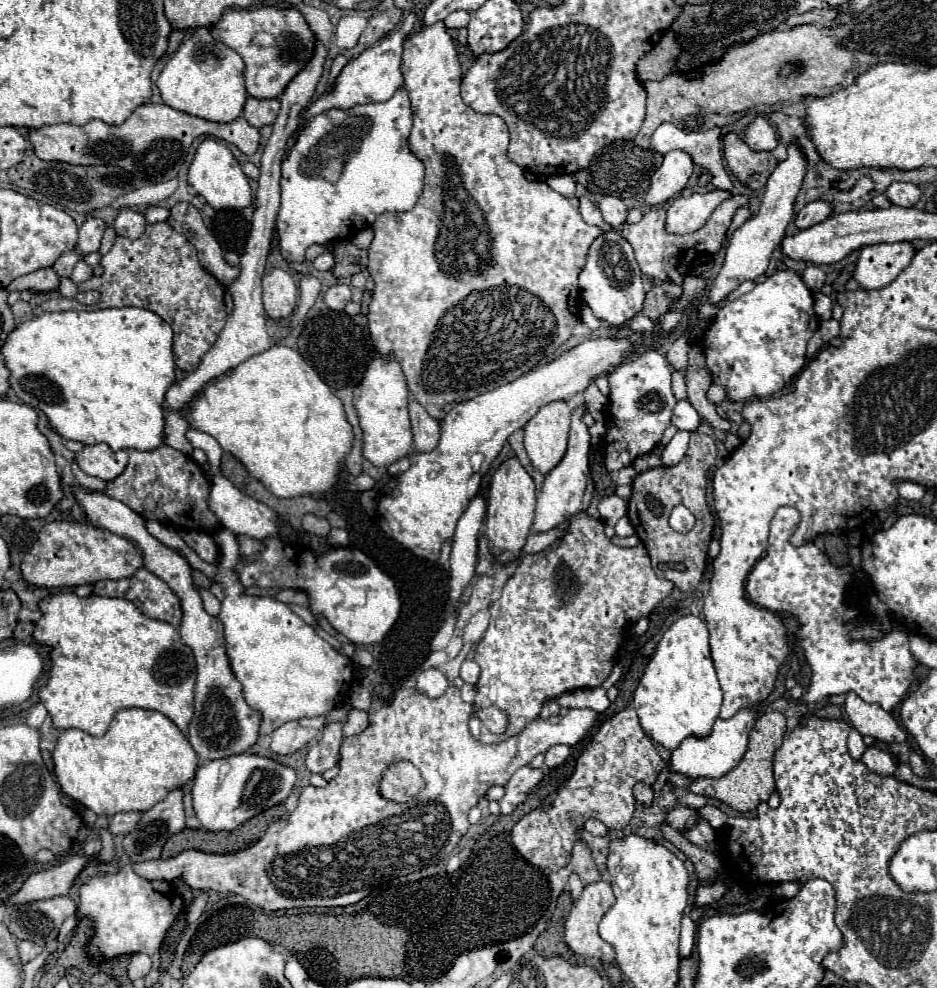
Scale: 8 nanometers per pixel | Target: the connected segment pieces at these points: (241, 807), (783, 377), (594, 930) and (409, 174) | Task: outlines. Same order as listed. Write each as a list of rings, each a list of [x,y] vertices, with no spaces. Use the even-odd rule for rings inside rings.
[[[240,753],[224,759],[208,761],[198,767],[192,787],[194,811],[208,831],[232,831],[244,821],[256,817],[258,813],[282,803],[288,799],[296,783],[296,771],[268,757]]]
[[[784,269],[718,311],[706,329],[704,355],[712,381],[726,389],[730,401],[768,397],[802,371],[806,365],[806,343],[818,329],[812,305],[812,293],[802,277]]]
[[[600,881],[600,883],[590,883],[584,887],[582,895],[574,901],[574,907],[564,923],[564,939],[566,945],[580,957],[596,957],[602,961],[614,961],[614,947],[610,943],[606,943],[600,935],[598,935],[598,923],[604,917],[604,913],[614,905],[614,893],[610,883]]]
[[[400,87],[392,99],[384,103],[356,105],[350,111],[330,109],[302,123],[294,147],[286,161],[282,161],[282,205],[276,219],[276,233],[280,253],[288,263],[304,263],[306,249],[314,243],[326,243],[332,239],[348,239],[362,229],[368,229],[372,221],[386,211],[408,211],[416,205],[422,193],[424,165],[410,153],[408,135],[412,129],[412,109],[404,87]],[[344,155],[350,161],[344,165]]]

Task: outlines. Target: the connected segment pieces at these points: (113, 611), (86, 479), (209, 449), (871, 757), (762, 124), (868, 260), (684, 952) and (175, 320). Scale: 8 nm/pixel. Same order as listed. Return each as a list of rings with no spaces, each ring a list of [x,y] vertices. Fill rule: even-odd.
[[[62,591],[44,597],[40,603],[40,621],[34,625],[34,641],[50,647],[50,673],[46,687],[40,689],[40,703],[48,709],[56,729],[80,729],[94,737],[102,737],[116,711],[126,707],[152,709],[166,715],[186,735],[194,715],[194,683],[196,663],[192,649],[180,641],[174,625],[142,615],[126,599],[110,597],[76,597]]]
[[[76,463],[72,465],[72,471],[74,471],[74,475],[76,475],[76,479],[78,479],[78,483],[80,483],[82,487],[92,489],[92,491],[106,491],[106,483],[104,483],[102,479],[96,479],[96,477],[90,477],[90,475],[82,473]]]
[[[188,429],[188,431],[186,431],[186,439],[188,439],[194,447],[202,449],[202,451],[208,455],[208,461],[214,461],[214,473],[218,473],[222,449],[220,449],[220,445],[216,443],[216,439],[212,439],[212,437],[206,435],[206,433],[194,431],[194,429]]]
[[[868,747],[862,755],[862,761],[866,763],[868,769],[872,769],[878,775],[894,775],[896,767],[898,767],[898,765],[894,765],[892,755],[878,747]]]
[[[764,117],[754,119],[744,129],[744,133],[746,133],[746,143],[748,143],[748,147],[752,151],[772,151],[778,145],[776,133],[774,133],[772,125]]]
[[[878,243],[860,249],[854,279],[862,289],[882,289],[910,265],[914,257],[912,243]]]
[[[684,917],[682,919],[682,933],[680,933],[680,955],[684,959],[692,957],[694,941],[696,941],[696,925],[692,923],[690,917]]]
[[[154,223],[146,227],[140,239],[118,237],[112,249],[102,257],[104,275],[90,277],[78,289],[98,291],[100,301],[96,305],[82,305],[76,299],[50,299],[38,307],[38,313],[46,311],[84,311],[84,309],[106,309],[106,307],[142,307],[162,317],[174,331],[174,363],[182,371],[196,369],[200,357],[214,345],[218,333],[226,323],[224,309],[224,287],[208,273],[196,255],[194,245],[174,231],[170,223]]]

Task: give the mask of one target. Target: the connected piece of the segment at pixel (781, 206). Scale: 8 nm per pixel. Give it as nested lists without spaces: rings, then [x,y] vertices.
[[[796,141],[788,143],[786,151],[788,151],[788,157],[784,161],[780,161],[776,165],[776,169],[772,171],[772,175],[768,177],[764,199],[760,203],[760,211],[752,219],[748,219],[742,227],[738,227],[734,231],[734,235],[730,237],[724,267],[718,273],[718,277],[714,279],[710,293],[708,293],[710,303],[722,301],[742,281],[754,281],[754,279],[762,277],[764,271],[768,269],[770,257],[772,257],[774,249],[780,245],[780,239],[784,237],[786,225],[790,223],[790,219],[794,215],[794,199],[800,191],[800,185],[802,185],[802,179],[806,175],[806,167],[808,167],[808,159]]]

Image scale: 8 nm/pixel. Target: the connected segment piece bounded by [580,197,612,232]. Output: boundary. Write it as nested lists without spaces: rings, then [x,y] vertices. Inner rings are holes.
[[[580,197],[580,213],[582,213],[582,219],[588,225],[596,225],[596,227],[600,227],[605,232],[612,230],[612,227],[602,219],[600,209],[588,197]]]

